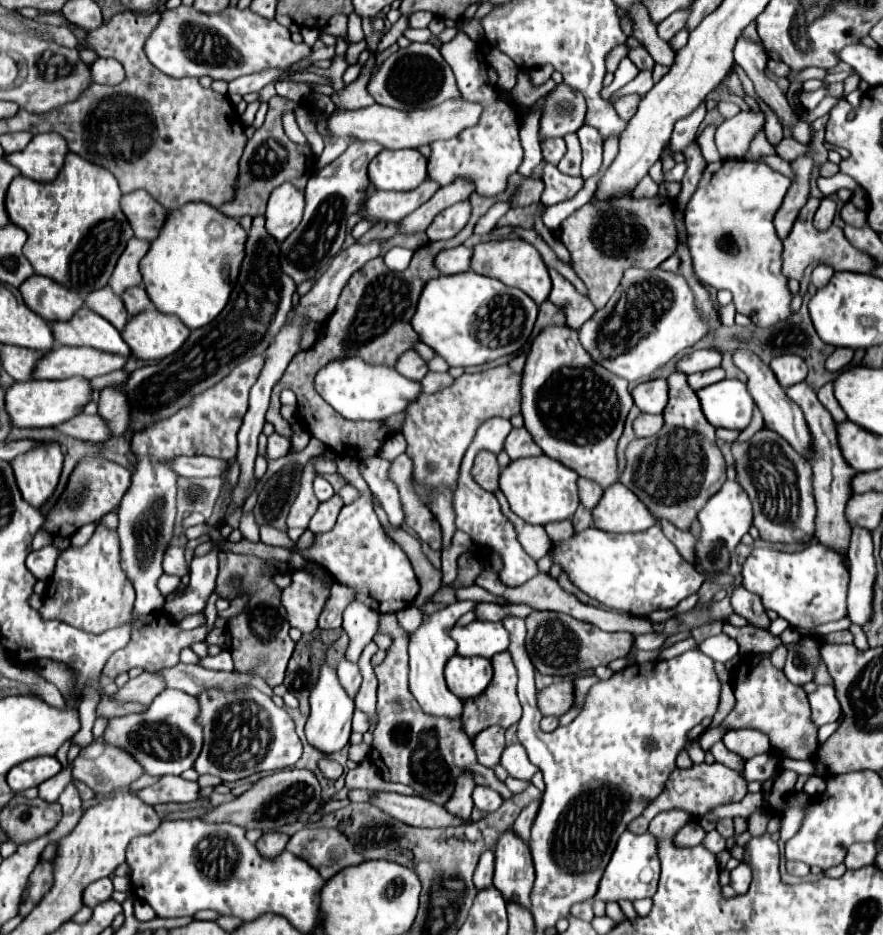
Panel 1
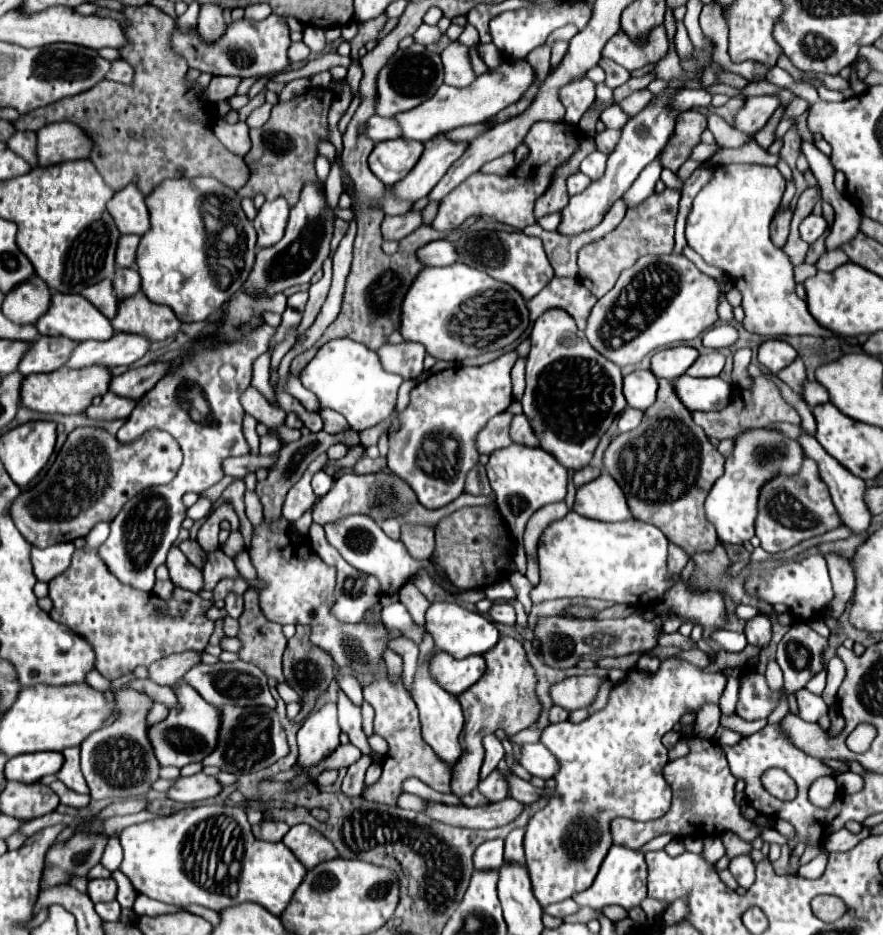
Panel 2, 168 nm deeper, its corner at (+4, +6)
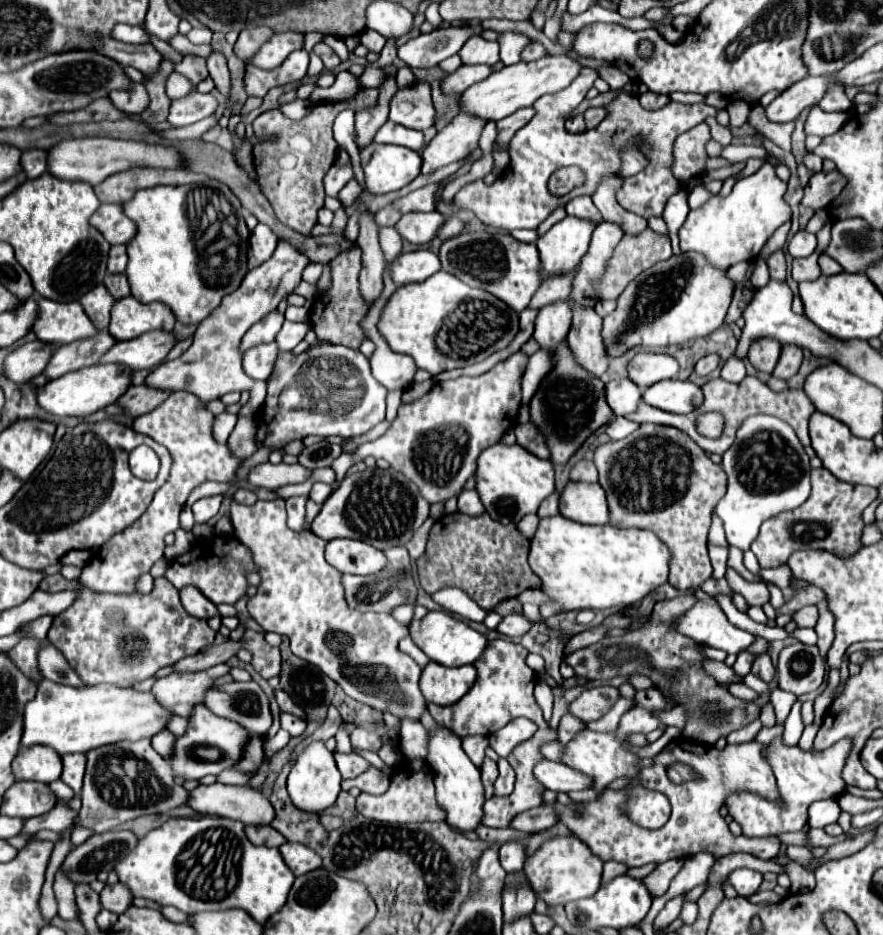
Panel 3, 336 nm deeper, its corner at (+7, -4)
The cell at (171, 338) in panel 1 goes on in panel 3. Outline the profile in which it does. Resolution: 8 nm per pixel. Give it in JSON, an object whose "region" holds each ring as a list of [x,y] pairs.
{"region":[[[126,297],[114,303],[112,321],[110,321],[110,335],[116,341],[136,339],[148,331],[172,331],[174,329],[174,315],[162,303],[138,303],[134,297]]]}

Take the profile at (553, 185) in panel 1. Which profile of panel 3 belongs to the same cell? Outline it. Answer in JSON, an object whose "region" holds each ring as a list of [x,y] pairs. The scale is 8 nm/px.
{"region":[[[580,195],[580,197],[570,199],[566,203],[566,213],[574,215],[574,217],[582,217],[582,219],[594,219],[596,223],[600,223],[600,219],[602,219],[588,195]]]}

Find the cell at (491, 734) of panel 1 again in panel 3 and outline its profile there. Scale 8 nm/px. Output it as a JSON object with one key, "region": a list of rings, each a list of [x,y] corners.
{"region":[[[486,757],[484,759],[484,763],[482,763],[482,767],[480,767],[480,773],[482,773],[482,785],[484,785],[484,795],[486,795],[486,799],[490,799],[492,797],[492,785],[494,785],[494,779],[498,777],[498,765],[496,765],[496,761],[492,761],[490,757]]]}

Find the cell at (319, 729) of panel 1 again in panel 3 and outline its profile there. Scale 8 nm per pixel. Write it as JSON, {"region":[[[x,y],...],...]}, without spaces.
{"region":[[[312,741],[296,757],[296,761],[294,761],[292,769],[290,769],[288,793],[290,793],[292,803],[298,809],[308,811],[308,813],[318,813],[318,811],[330,807],[336,801],[336,797],[340,793],[340,783],[342,783],[342,777],[340,777],[340,771],[336,767],[334,753],[330,749],[326,749],[324,741]]]}

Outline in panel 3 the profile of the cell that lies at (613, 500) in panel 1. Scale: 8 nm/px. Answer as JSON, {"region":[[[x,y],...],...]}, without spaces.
{"region":[[[570,481],[560,495],[560,513],[572,521],[586,525],[608,525],[610,509],[600,483]]]}

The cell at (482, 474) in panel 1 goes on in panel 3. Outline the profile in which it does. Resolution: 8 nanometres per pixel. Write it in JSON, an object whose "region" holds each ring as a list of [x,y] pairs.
{"region":[[[468,489],[458,495],[458,511],[466,513],[466,515],[482,515],[484,513],[484,505],[482,505],[476,489]]]}

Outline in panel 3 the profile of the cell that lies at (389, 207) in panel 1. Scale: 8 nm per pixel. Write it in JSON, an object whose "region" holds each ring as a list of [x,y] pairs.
{"region":[[[456,115],[422,151],[422,175],[432,175],[436,169],[466,159],[476,147],[486,123]]]}

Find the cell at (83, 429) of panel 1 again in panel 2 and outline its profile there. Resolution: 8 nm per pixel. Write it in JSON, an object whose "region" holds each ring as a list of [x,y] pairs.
{"region":[[[105,393],[101,405],[89,405],[87,415],[93,419],[127,419],[135,409],[137,401],[129,401],[127,397],[115,397],[115,393]]]}

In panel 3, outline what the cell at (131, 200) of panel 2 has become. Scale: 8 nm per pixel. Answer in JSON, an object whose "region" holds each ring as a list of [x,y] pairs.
{"region":[[[100,205],[90,219],[98,227],[110,245],[128,245],[136,237],[136,223],[124,215],[122,205]]]}

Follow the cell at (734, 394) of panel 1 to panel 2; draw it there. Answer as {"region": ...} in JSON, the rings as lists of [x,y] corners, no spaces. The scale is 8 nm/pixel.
{"region":[[[681,375],[673,381],[673,389],[677,389],[677,397],[691,411],[711,411],[723,409],[731,397],[731,383],[721,377],[711,379],[695,379],[689,375]]]}

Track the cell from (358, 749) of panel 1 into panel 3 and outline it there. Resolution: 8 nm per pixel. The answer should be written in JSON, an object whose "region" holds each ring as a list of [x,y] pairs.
{"region":[[[338,753],[338,769],[342,773],[342,779],[354,779],[358,777],[362,771],[366,771],[370,763],[366,759],[362,759],[360,755],[352,753]]]}

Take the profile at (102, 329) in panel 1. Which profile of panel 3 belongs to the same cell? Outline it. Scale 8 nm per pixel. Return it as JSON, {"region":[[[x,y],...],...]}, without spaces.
{"region":[[[36,293],[38,319],[34,323],[34,333],[44,343],[72,343],[78,339],[90,339],[98,333],[80,303],[56,303],[42,299]]]}

